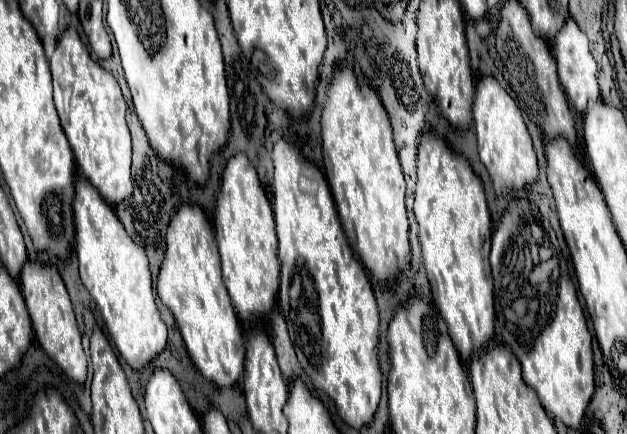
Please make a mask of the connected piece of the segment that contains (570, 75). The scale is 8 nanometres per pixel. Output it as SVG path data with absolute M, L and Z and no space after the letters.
M569 18L563 26L563 30L555 36L553 40L553 58L557 62L559 68L559 80L565 88L567 98L571 100L571 104L575 106L575 110L579 114L585 114L589 102L597 102L599 100L599 86L597 86L597 64L589 52L589 42L587 36L579 30L577 22L573 18Z

